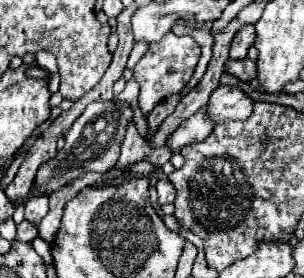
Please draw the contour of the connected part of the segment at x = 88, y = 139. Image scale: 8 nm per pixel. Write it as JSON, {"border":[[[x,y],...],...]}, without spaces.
{"border":[[[97,101],[87,105],[87,109],[81,113],[81,117],[73,123],[73,127],[65,133],[65,145],[57,155],[43,163],[35,175],[35,187],[43,195],[51,195],[53,191],[61,189],[69,181],[93,171],[93,173],[105,173],[115,167],[121,151],[121,143],[125,139],[127,119],[133,117],[133,109],[127,103],[115,103],[115,101]]]}

